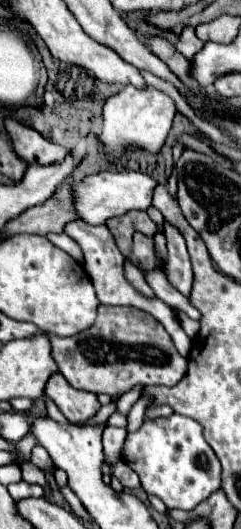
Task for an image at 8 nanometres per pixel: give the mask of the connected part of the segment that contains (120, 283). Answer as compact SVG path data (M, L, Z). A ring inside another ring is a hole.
M74 221L72 227L74 227L74 231L68 231L68 225L64 227L64 231L66 231L74 241L78 241L78 245L80 245L80 249L82 249L82 253L84 253L84 269L86 269L86 273L88 273L94 289L96 289L98 301L104 303L104 305L132 305L132 307L138 307L138 309L150 313L152 317L156 317L156 319L166 327L166 331L170 333L176 349L178 349L178 353L180 353L182 357L188 357L188 353L190 353L190 343L192 343L192 341L190 341L188 335L182 331L182 327L180 327L174 311L172 311L164 301L160 301L158 297L146 297L146 295L142 295L140 291L136 291L136 289L126 281L126 277L124 277L124 255L122 255L120 249L116 247L116 241L114 241L110 229L108 229L106 225L96 225L96 227L94 227L94 225L88 225L88 223L84 223L84 221Z

